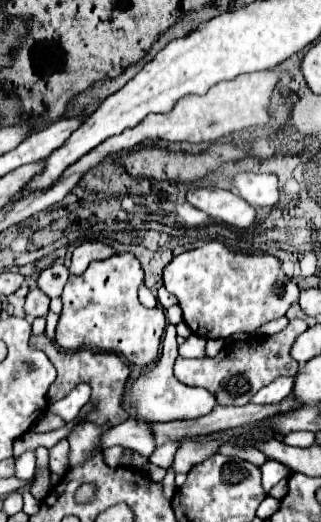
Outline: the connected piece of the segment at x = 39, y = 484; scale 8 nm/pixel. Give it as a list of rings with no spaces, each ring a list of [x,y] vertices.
[[[46,470],[46,472],[42,472],[40,476],[36,476],[34,478],[34,482],[32,482],[32,496],[36,498],[36,500],[42,500],[42,496],[50,490],[50,480],[48,480],[48,474],[50,474],[50,470]]]

